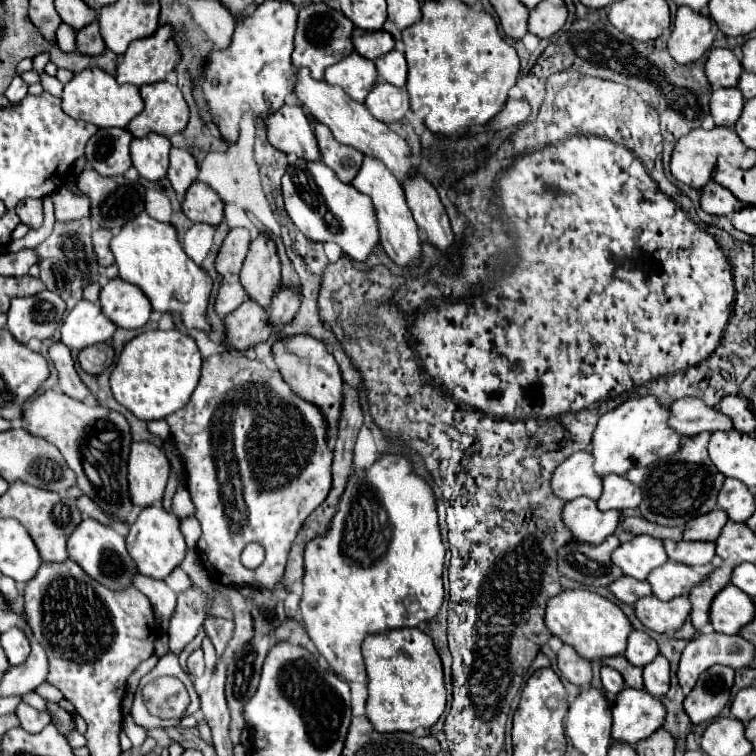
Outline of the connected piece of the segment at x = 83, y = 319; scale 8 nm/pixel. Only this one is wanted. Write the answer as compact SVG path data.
M79 300L61 326L61 340L69 348L83 350L91 344L109 342L117 326L101 312L99 302Z

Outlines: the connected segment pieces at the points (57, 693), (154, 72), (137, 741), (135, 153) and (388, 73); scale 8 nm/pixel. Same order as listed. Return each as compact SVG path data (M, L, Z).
M41 684L37 690L35 690L41 698L45 698L45 700L49 700L49 702L59 702L59 700L63 700L63 694L61 694L61 690L57 690L53 684Z
M161 26L153 36L129 44L117 66L115 80L133 86L163 82L177 62L179 54L177 44L171 38L171 28Z
M123 718L123 730L129 736L133 746L141 746L145 742L145 738L147 738L147 732L141 726L137 726L131 718Z
M153 132L145 138L133 138L131 144L133 166L139 170L139 174L145 180L157 182L167 176L169 150L171 150L171 142L161 134Z
M393 50L385 56L379 56L375 60L375 66L377 66L381 80L385 80L393 86L399 86L399 88L405 86L405 82L407 82L407 62L405 62L403 52Z

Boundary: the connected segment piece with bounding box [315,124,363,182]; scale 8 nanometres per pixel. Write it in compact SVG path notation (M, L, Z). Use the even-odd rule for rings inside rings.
M323 124L315 126L315 138L321 150L321 160L335 172L341 182L351 182L361 168L363 154L333 140L333 134Z

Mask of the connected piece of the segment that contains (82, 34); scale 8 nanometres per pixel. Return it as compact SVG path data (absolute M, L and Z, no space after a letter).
M97 20L77 32L77 50L81 54L89 54L89 56L101 54L105 50L105 42L99 34L99 22Z

